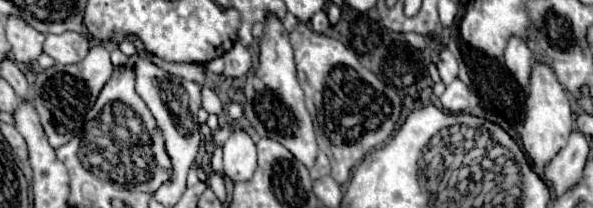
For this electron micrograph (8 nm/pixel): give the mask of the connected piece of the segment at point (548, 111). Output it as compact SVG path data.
M533 59L531 79L527 89L527 99L525 99L525 121L521 133L523 151L527 153L527 157L535 167L543 167L567 143L571 129L573 129L573 113L565 89L561 87L555 71L547 63L539 63Z

